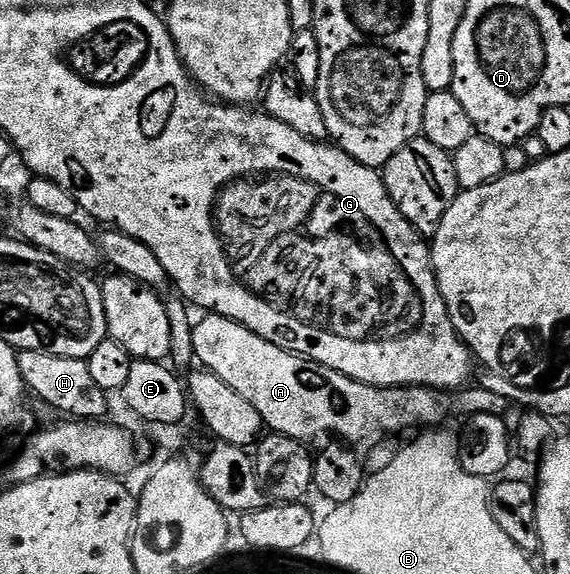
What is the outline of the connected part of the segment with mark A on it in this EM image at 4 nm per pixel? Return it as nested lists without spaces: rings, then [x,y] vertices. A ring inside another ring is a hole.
[[[216,313],[207,315],[192,326],[194,335],[194,351],[197,362],[207,372],[213,373],[226,387],[234,387],[246,403],[251,403],[254,411],[262,415],[265,426],[272,433],[281,433],[295,441],[312,443],[315,437],[324,437],[333,433],[333,438],[344,443],[356,441],[380,441],[391,433],[408,433],[424,431],[429,427],[440,427],[448,417],[447,392],[425,387],[423,385],[401,385],[399,387],[381,387],[367,385],[361,381],[350,379],[330,367],[320,365],[309,357],[299,357],[296,353],[286,351],[266,339],[262,339],[254,331],[250,331],[242,323],[234,319],[220,317]]]

